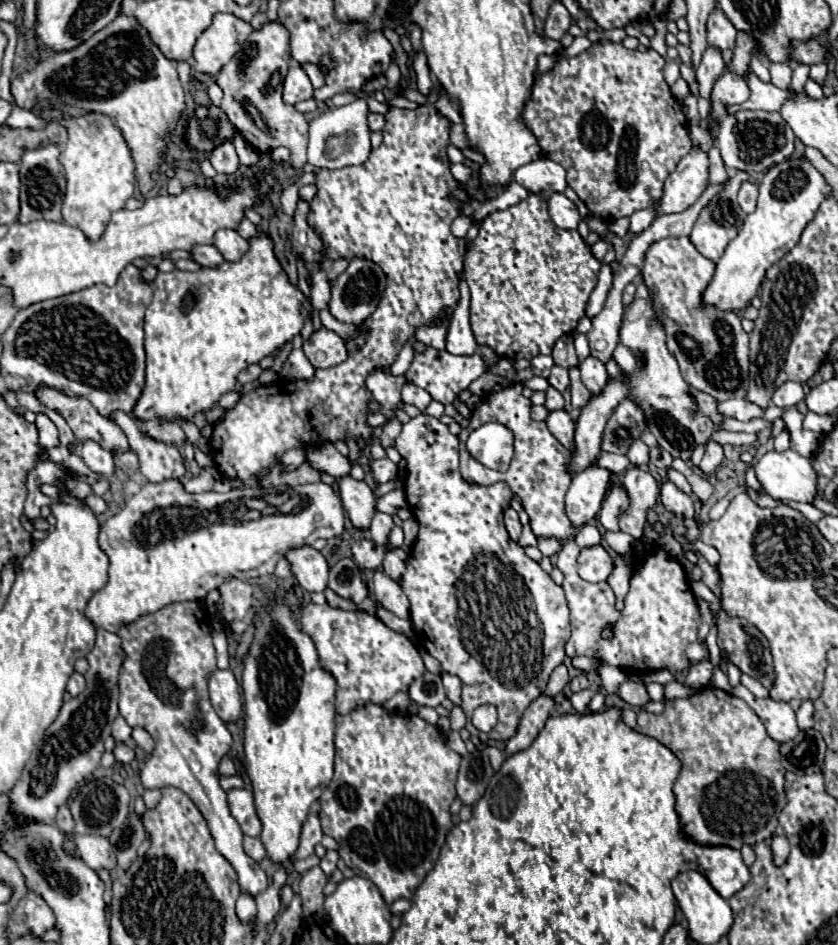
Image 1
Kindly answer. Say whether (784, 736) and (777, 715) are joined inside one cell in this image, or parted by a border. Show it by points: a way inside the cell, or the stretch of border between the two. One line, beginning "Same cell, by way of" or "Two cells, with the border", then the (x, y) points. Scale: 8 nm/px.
Same cell, by way of (789, 724)

